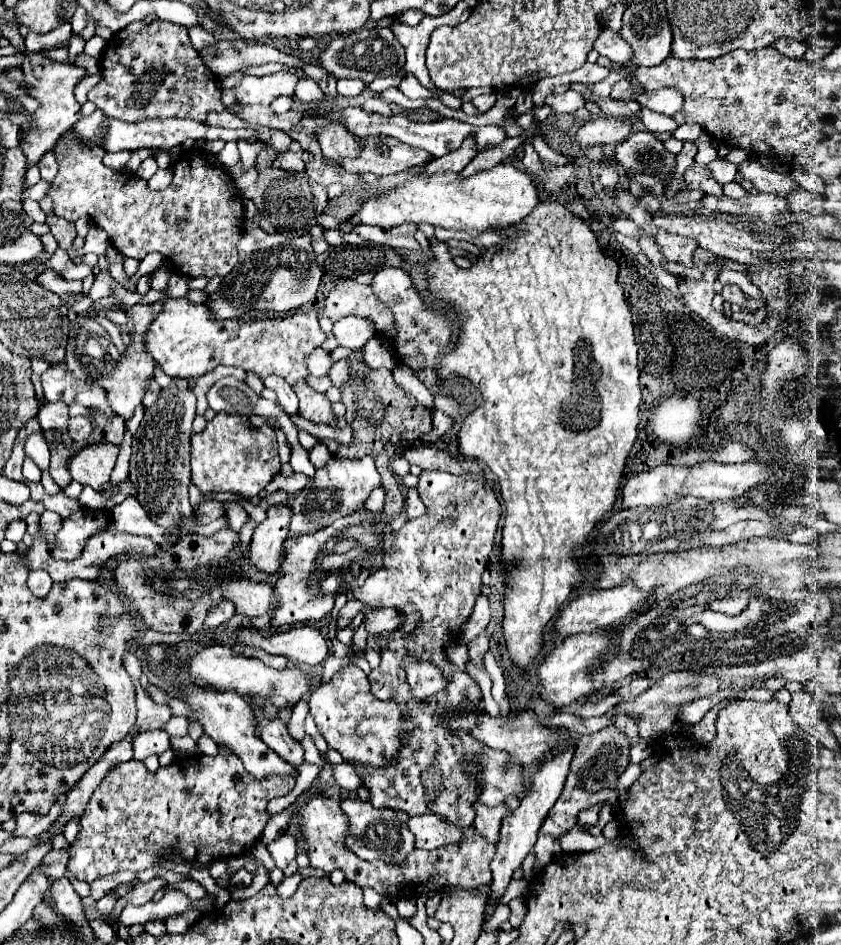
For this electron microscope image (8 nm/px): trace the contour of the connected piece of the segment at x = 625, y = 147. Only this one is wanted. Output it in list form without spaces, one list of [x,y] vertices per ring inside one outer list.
[[[636,132],[632,134],[632,138],[616,144],[616,162],[622,164],[626,168],[626,172],[644,172],[644,174],[656,174],[660,176],[660,180],[664,182],[666,178],[670,178],[676,170],[676,158],[674,154],[666,152],[662,142],[650,134],[650,132]]]

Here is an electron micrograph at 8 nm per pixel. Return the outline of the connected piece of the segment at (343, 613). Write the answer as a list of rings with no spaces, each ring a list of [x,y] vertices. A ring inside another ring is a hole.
[[[348,600],[346,604],[344,604],[344,608],[340,610],[340,614],[338,614],[338,620],[336,620],[336,628],[346,628],[348,624],[350,624],[350,620],[362,610],[362,608],[366,608],[364,604],[360,604],[358,600]]]

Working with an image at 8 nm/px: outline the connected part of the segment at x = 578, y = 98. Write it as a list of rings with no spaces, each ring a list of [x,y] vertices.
[[[572,89],[563,94],[550,94],[546,97],[545,103],[557,114],[574,113],[580,108],[585,108],[585,100],[582,95]]]

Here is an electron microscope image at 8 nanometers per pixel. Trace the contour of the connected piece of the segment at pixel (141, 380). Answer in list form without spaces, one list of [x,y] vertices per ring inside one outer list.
[[[136,354],[136,358],[124,358],[124,372],[112,370],[112,376],[106,380],[108,400],[112,410],[128,420],[136,406],[142,404],[142,398],[148,390],[148,384],[154,380],[154,358]]]

